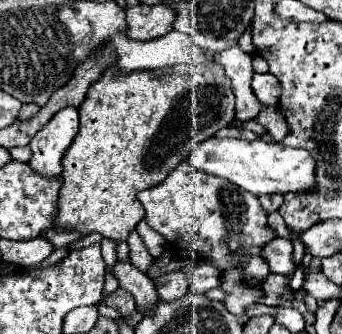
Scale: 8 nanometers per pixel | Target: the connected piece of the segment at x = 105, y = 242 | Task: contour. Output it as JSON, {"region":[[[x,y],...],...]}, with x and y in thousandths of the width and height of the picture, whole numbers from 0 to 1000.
{"region":[[[298,713],[292,737],[298,737],[298,772],[304,772],[304,784],[316,796],[327,796],[333,778],[339,778],[339,725],[327,725],[322,713]]]}

